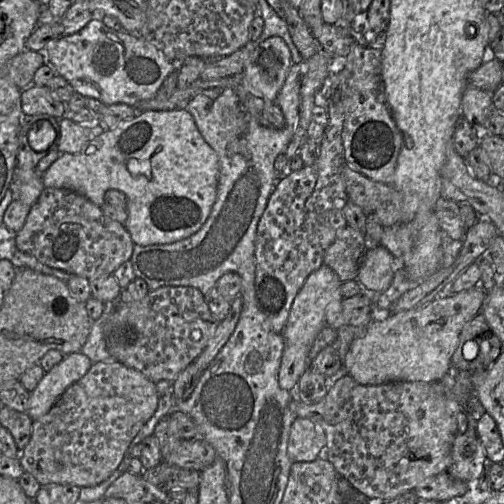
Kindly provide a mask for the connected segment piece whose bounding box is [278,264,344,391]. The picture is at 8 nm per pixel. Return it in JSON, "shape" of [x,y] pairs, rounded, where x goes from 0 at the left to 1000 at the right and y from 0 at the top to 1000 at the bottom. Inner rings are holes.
{"shape":[[[639,524],[633,534],[611,548],[583,593],[560,659],[565,692],[552,742],[554,766],[560,772],[581,774],[591,764],[597,746],[615,728],[611,702],[631,661],[649,647],[649,617],[661,617],[661,609],[673,609],[675,599],[683,593],[677,583],[677,563],[669,544],[655,530]]]}

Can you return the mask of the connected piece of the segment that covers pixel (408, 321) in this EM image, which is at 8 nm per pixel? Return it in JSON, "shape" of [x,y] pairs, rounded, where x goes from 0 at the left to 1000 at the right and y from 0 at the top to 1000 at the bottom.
{"shape":[[[948,567],[897,587],[863,591],[829,613],[772,623],[738,633],[718,663],[694,687],[683,714],[683,732],[718,764],[754,764],[770,758],[871,758],[897,728],[897,708],[909,685],[909,669],[921,647],[954,621],[964,577]]]}

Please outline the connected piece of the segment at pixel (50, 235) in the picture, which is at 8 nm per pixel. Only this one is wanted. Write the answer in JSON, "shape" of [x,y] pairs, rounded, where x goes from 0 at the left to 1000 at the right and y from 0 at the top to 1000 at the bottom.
{"shape":[[[103,371],[85,375],[62,411],[48,448],[28,470],[42,500],[69,510],[91,528],[173,554],[224,544],[240,524],[258,516],[268,486],[244,444],[212,431],[198,411],[171,391],[135,375]]]}

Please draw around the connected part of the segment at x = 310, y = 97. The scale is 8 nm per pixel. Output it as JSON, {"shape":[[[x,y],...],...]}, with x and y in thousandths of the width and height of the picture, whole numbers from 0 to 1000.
{"shape":[[[635,97],[609,121],[595,125],[599,169],[595,183],[595,238],[563,308],[577,317],[593,304],[601,284],[609,278],[609,254],[619,234],[619,218],[625,208],[625,192],[653,151],[653,129],[661,115]]]}

